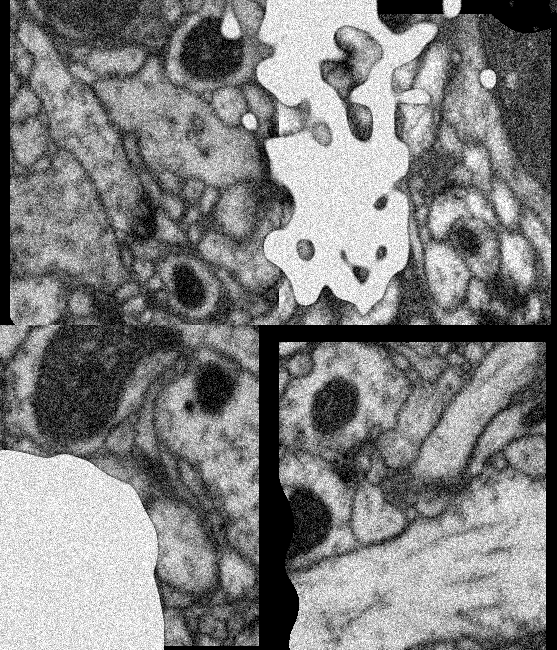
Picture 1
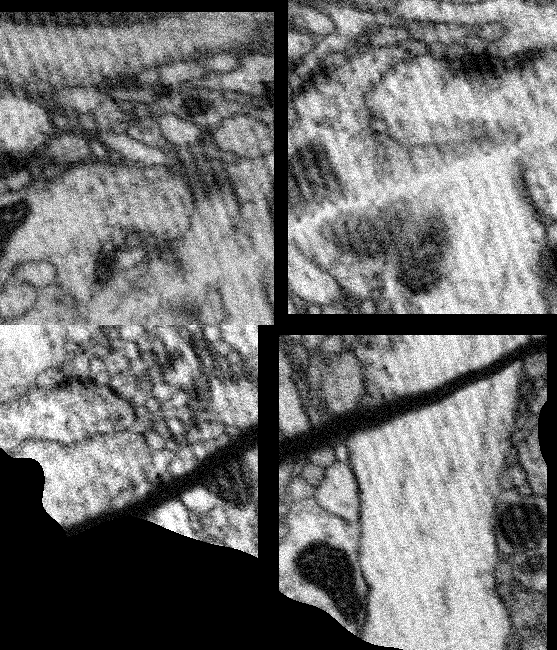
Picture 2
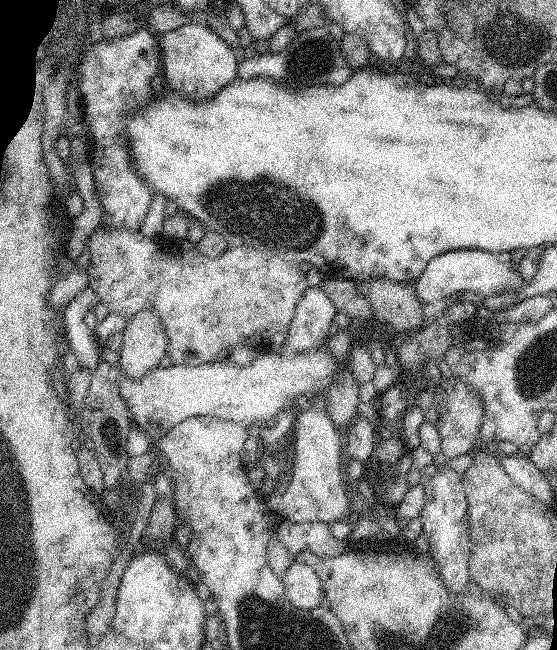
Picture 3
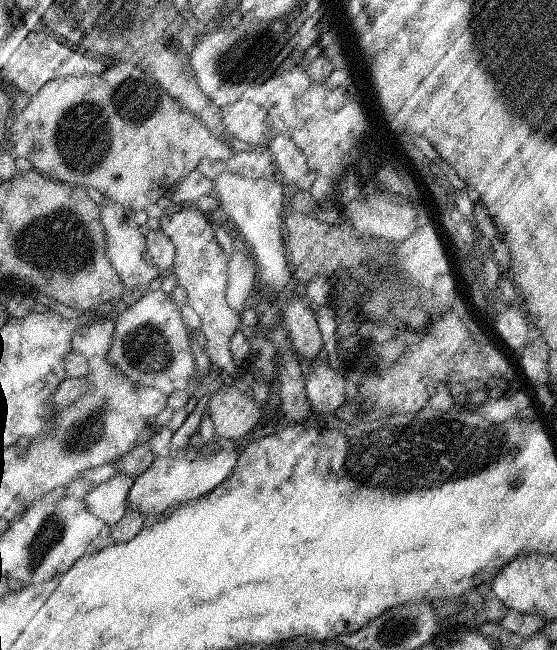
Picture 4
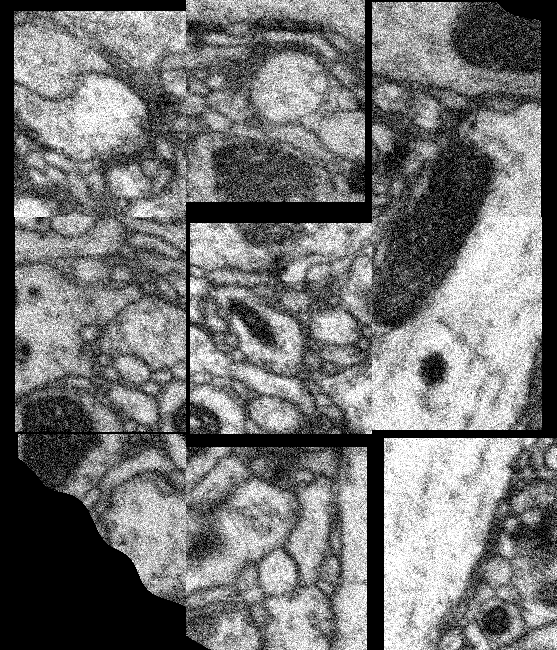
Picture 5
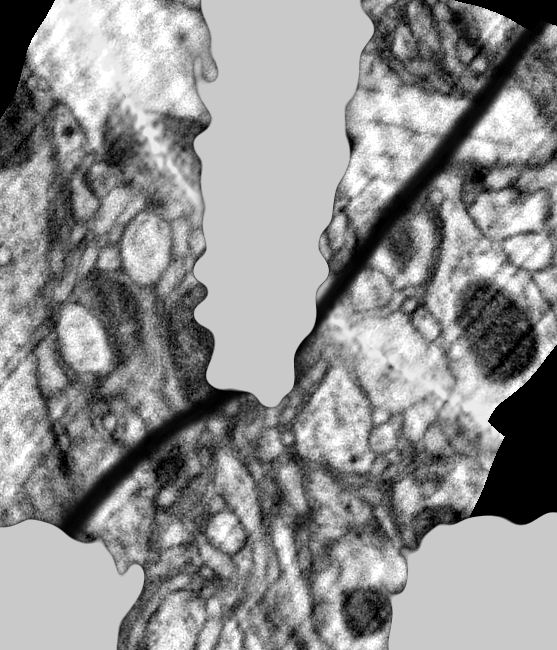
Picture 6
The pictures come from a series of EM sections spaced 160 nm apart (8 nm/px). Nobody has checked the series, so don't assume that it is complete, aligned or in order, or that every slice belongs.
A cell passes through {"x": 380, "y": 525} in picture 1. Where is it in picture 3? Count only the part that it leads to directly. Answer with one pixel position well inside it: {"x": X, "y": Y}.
{"x": 549, "y": 273}

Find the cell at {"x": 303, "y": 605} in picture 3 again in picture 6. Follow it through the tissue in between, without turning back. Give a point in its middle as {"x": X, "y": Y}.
{"x": 225, "y": 531}

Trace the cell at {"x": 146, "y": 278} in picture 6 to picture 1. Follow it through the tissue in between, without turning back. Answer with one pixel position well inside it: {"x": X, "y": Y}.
{"x": 448, "y": 278}

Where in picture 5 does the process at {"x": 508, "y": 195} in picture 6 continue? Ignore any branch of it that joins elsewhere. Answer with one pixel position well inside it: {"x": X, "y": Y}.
{"x": 307, "y": 544}

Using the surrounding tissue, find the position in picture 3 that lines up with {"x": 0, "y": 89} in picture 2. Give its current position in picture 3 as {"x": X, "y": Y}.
{"x": 103, "y": 611}

